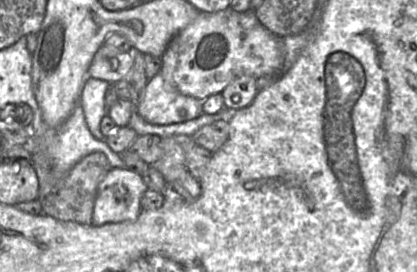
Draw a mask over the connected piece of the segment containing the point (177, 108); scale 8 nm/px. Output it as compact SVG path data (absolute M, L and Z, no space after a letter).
M160 71L147 82L136 110L146 122L168 125L184 123L201 116L203 102L204 100L181 94L164 79Z

